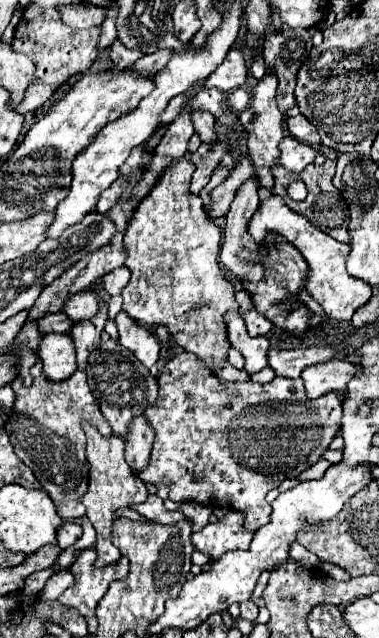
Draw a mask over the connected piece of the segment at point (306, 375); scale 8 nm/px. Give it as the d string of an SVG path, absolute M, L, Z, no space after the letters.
M327 361L307 367L301 377L305 383L305 393L309 399L317 399L329 391L347 393L347 383L357 375L359 365L351 365L345 361Z

